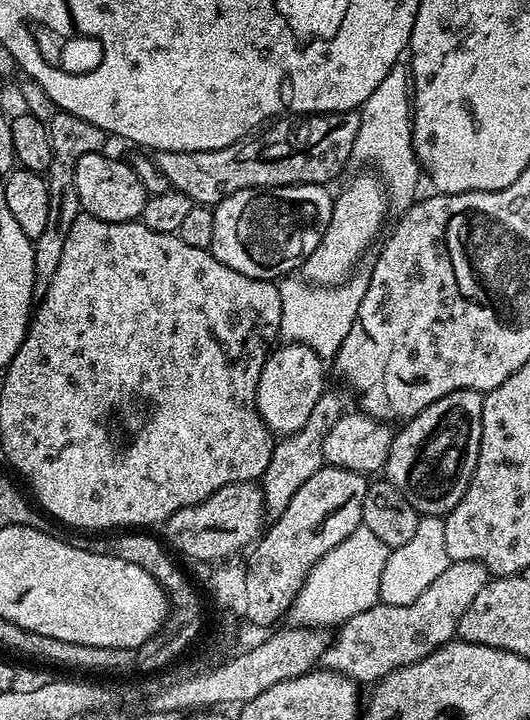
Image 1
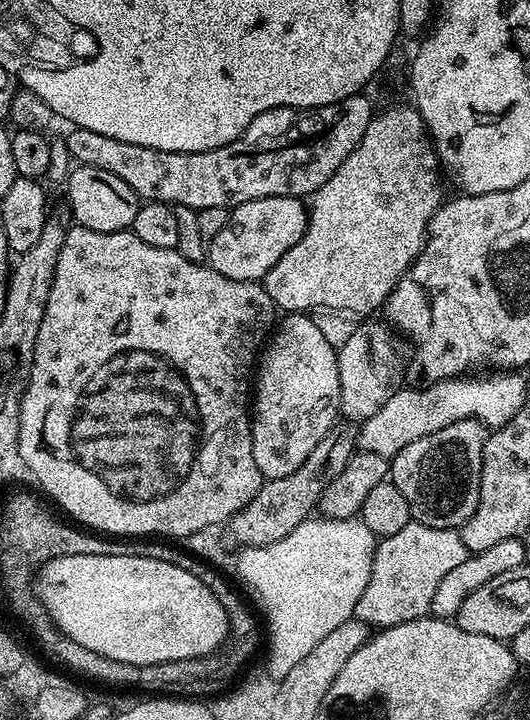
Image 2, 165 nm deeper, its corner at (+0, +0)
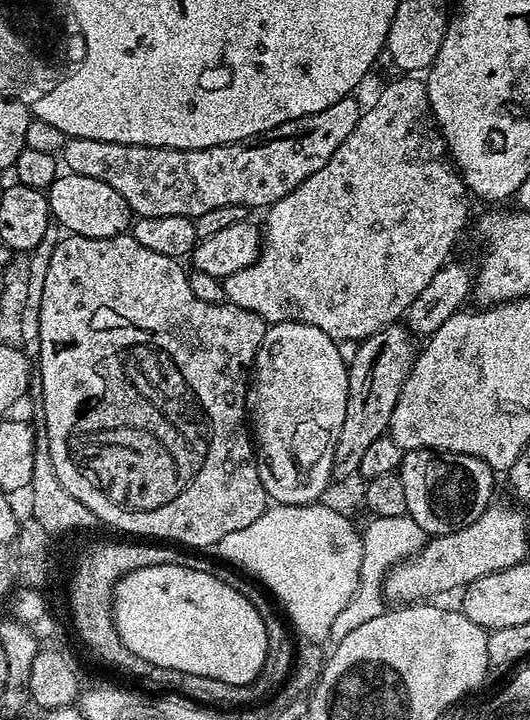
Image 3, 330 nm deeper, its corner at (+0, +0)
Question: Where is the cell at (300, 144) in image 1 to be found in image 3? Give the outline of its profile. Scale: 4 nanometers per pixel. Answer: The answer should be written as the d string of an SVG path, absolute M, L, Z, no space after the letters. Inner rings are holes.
M355 95L347 96L318 114L291 120L275 134L213 148L147 148L145 144L74 136L65 139L62 164L71 175L98 178L98 182L118 190L137 217L195 218L227 204L264 210L302 186L310 174L318 174L330 162L334 150L350 138L362 111L362 104L356 99Z

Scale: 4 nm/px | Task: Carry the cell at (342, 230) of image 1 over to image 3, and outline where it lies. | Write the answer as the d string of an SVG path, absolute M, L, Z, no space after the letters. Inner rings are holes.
M412 74L397 75L397 80L392 80L380 92L380 97L372 105L365 107L360 113L358 126L334 150L330 162L318 170L318 174L310 174L302 186L290 190L286 198L274 202L267 209L264 224L262 223L262 247L260 256L255 264L246 266L246 270L238 270L238 274L230 274L223 277L224 295L227 303L236 304L239 308L250 310L264 319L265 324L277 324L278 322L306 322L306 326L318 326L322 334L326 334L331 340L361 341L374 335L381 328L395 324L407 313L410 302L430 286L430 278L438 274L438 270L449 263L452 247L468 220L468 200L470 193L464 187L464 181L460 179L460 173L450 159L448 145L445 144L436 119L432 116L432 107L428 101L428 86L423 79Z

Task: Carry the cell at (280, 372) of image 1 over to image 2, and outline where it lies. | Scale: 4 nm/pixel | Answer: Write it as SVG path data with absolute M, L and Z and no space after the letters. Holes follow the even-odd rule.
M288 314L283 318L285 320L281 324L279 321L275 325L259 357L258 367L254 372L254 399L250 404L254 463L264 480L286 478L286 474L294 474L294 470L298 470L298 466L302 466L302 462L310 458L314 446L318 446L318 442L326 438L332 425L337 423L340 410L337 349L326 342L326 337L322 330L318 330L311 315Z

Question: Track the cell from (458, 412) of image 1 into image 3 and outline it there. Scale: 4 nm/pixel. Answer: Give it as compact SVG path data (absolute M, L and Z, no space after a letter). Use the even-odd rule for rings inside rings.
M413 448L405 451L398 475L406 489L408 515L418 522L418 526L422 526L429 537L445 536L470 526L470 522L478 522L494 500L494 469L482 462L482 458L470 454Z

